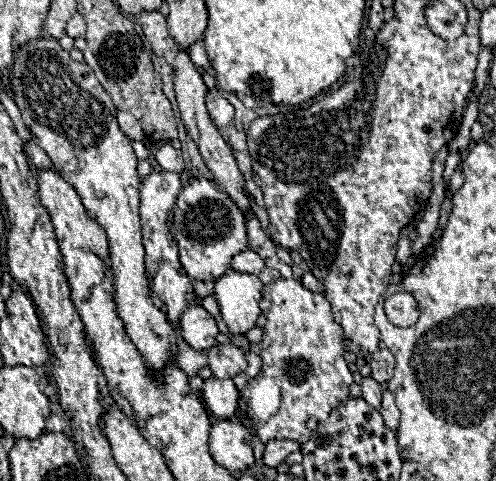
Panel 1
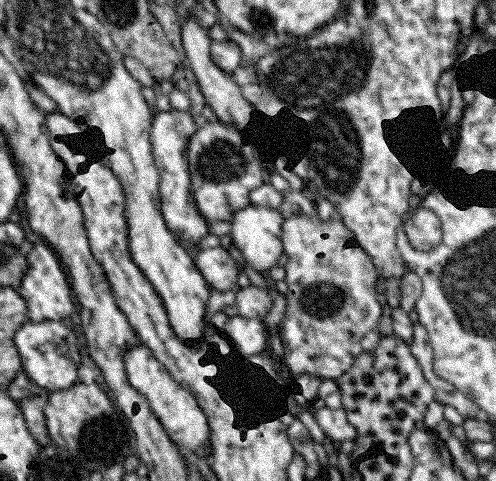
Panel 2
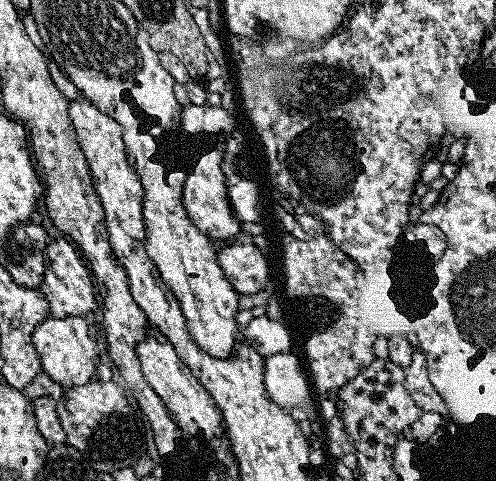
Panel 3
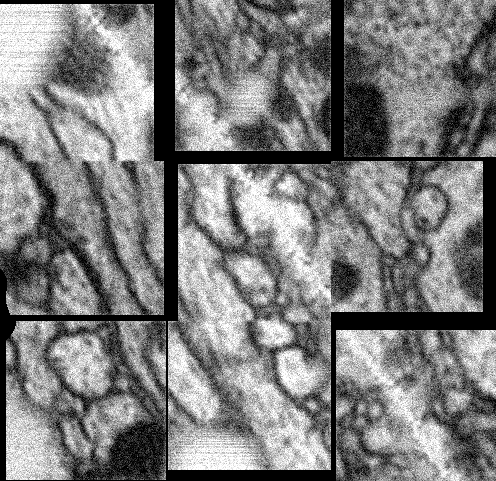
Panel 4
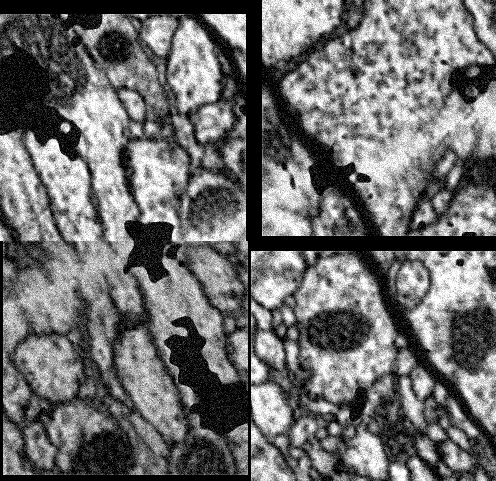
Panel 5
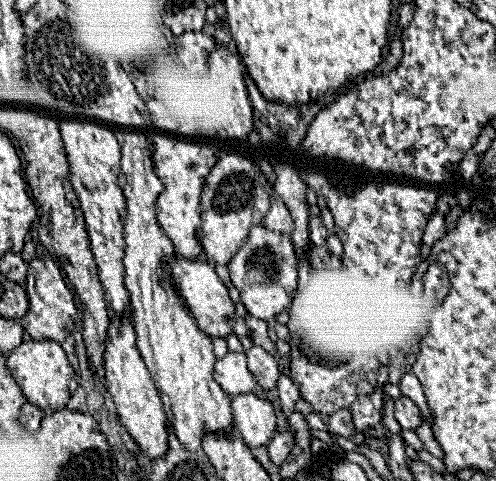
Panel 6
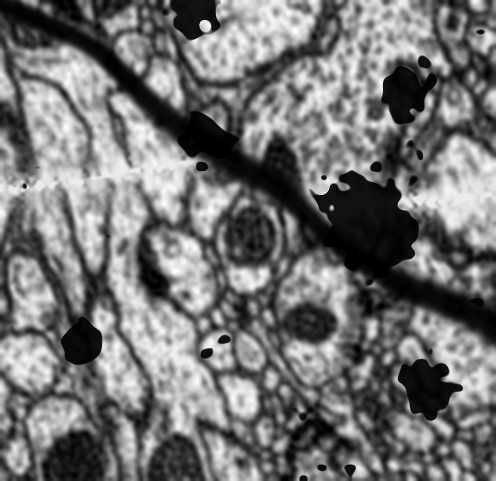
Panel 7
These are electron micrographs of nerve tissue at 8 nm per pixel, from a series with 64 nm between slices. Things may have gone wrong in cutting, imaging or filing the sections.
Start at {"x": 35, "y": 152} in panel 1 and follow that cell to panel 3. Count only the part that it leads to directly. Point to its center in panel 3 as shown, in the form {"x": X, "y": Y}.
{"x": 61, "y": 81}

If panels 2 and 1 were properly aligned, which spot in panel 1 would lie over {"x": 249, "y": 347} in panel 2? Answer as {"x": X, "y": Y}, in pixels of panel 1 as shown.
{"x": 219, "y": 410}

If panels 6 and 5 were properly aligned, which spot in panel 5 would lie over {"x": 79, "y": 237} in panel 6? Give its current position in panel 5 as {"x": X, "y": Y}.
{"x": 62, "y": 242}

